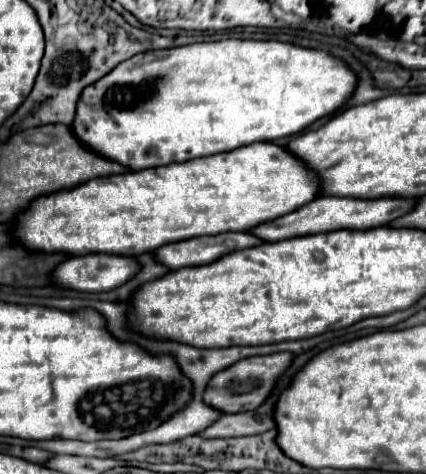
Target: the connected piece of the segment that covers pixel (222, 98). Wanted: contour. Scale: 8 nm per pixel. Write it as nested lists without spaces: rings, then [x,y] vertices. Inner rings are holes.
[[[226,39],[226,41],[192,43],[192,45],[184,45],[184,47],[146,51],[146,53],[140,53],[140,55],[120,63],[112,73],[104,75],[100,81],[96,81],[96,85],[92,85],[84,91],[84,97],[80,97],[80,101],[78,101],[76,121],[72,125],[76,125],[76,133],[80,133],[80,137],[84,137],[84,141],[88,141],[88,145],[96,145],[96,149],[100,149],[100,153],[108,153],[108,157],[116,157],[116,161],[120,161],[120,165],[126,165],[134,171],[140,171],[140,169],[148,169],[148,167],[170,165],[172,161],[182,163],[182,161],[190,161],[196,157],[208,157],[214,153],[232,151],[232,149],[238,149],[238,147],[244,147],[244,145],[250,145],[256,141],[274,141],[274,139],[302,133],[316,119],[332,115],[344,103],[348,103],[352,93],[356,91],[356,85],[358,85],[356,73],[342,59],[338,59],[322,49],[306,49],[306,47],[292,45],[292,43],[256,41],[256,39]]]

